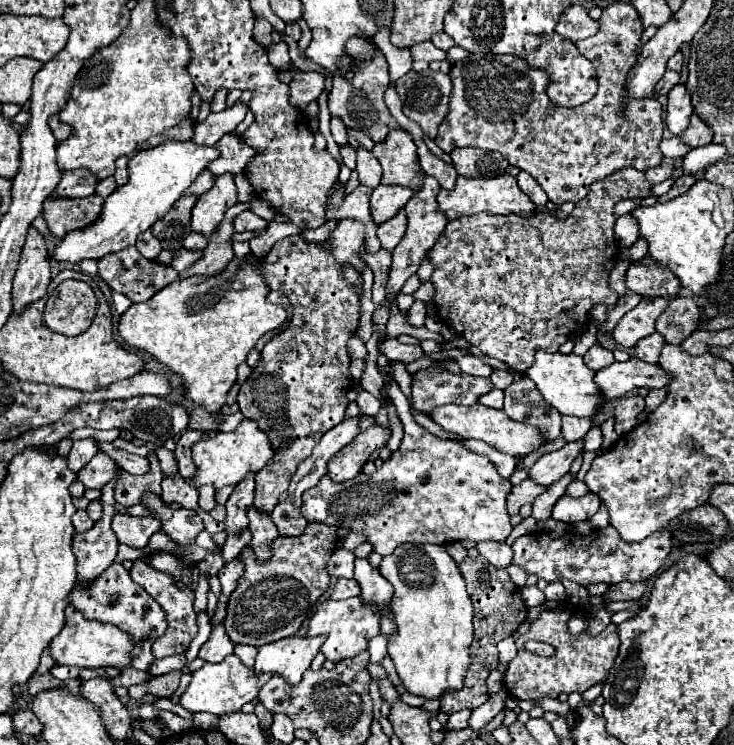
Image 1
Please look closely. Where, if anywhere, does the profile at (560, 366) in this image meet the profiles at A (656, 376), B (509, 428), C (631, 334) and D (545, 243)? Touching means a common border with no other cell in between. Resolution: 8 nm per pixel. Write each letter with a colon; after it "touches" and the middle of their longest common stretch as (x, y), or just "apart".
A: touches (598, 387)
B: apart
C: apart
D: touches (534, 356)

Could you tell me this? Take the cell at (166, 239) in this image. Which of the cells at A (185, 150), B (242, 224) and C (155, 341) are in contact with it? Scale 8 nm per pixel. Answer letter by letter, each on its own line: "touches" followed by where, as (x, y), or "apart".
A: touches (167, 211)
B: apart
C: apart

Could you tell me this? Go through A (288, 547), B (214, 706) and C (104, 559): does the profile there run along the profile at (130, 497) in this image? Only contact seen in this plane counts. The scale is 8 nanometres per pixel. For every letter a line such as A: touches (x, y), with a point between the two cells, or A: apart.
A: apart
B: apart
C: touches (115, 490)

